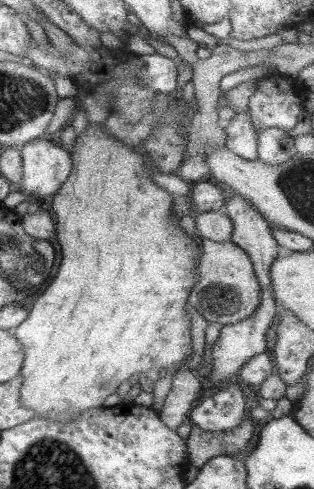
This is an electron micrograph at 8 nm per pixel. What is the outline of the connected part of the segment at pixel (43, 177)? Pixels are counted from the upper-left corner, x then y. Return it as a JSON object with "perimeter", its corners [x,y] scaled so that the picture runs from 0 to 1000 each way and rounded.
{"perimeter":[[[150,278],[76,292],[57,305],[70,323],[64,389],[80,399],[105,395],[134,409],[156,397],[172,399],[213,368],[220,356],[226,356],[232,337],[217,309],[201,305],[201,301],[169,297]]]}

